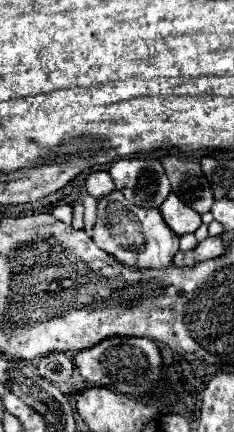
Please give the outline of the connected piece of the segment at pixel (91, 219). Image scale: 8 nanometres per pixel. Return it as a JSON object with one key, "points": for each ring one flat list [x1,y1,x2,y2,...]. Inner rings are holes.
{"points":[[85,195,83,205,85,205,85,231,93,237,93,227,97,223,97,199,93,199,91,195]]}

